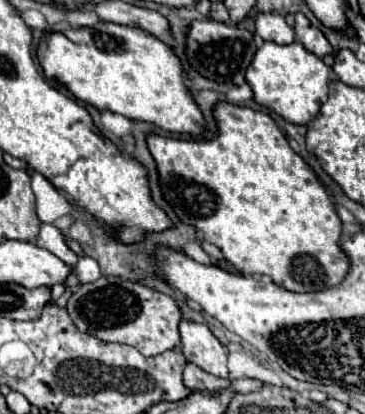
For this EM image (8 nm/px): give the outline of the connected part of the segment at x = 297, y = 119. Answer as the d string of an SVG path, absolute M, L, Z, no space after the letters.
M265 41L253 55L253 61L245 71L245 79L251 85L259 105L275 111L287 123L299 125L309 125L309 121L313 121L313 117L319 113L321 105L327 101L327 89L331 81L329 67L319 57L313 57L313 53L309 53L299 41L289 45Z

